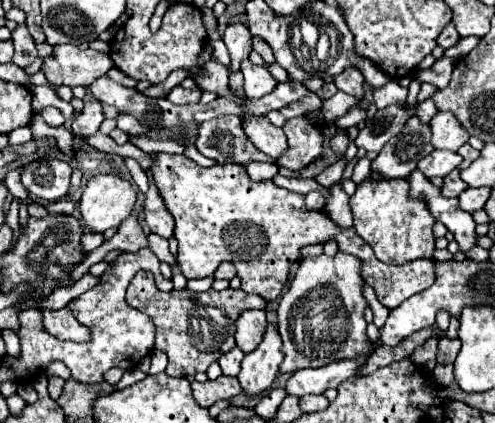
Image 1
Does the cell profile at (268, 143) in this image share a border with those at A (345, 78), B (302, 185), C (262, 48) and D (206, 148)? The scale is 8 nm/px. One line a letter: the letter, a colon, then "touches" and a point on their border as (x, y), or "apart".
A: apart
B: apart
C: apart
D: touches (253, 144)

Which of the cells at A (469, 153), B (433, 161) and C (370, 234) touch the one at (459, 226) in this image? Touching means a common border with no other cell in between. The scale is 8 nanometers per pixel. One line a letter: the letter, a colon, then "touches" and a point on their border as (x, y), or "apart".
A: apart
B: touches (423, 173)
C: touches (420, 197)

